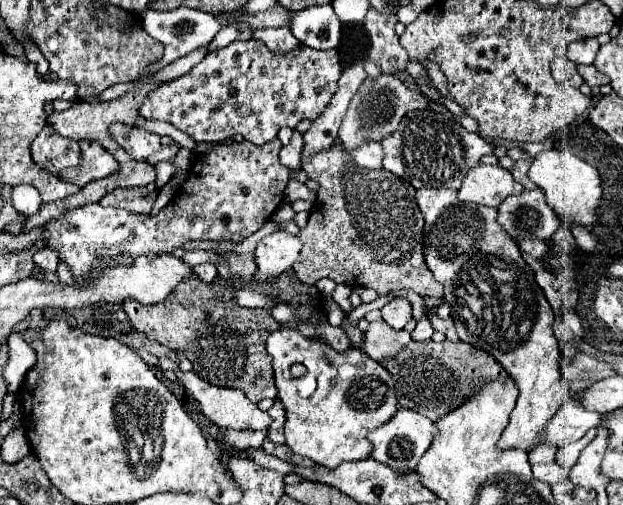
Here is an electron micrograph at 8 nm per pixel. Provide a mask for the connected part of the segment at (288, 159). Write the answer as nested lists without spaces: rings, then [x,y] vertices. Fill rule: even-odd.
[[[294,131],[288,145],[280,149],[280,163],[290,171],[300,171],[300,153],[302,153],[302,133]]]

